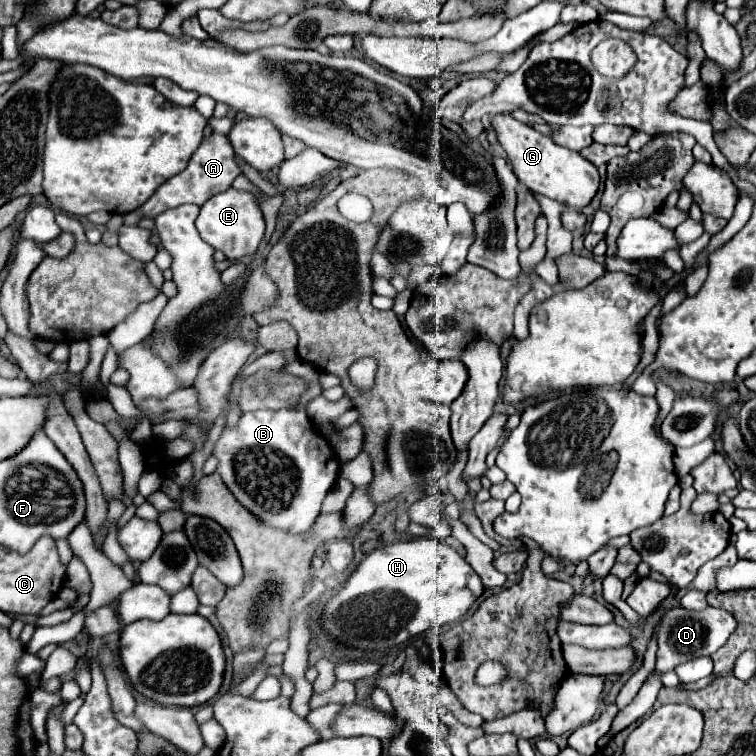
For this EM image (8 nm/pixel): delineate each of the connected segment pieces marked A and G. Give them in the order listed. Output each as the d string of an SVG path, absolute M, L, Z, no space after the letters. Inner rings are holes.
M212 133L210 137L206 137L206 139L200 143L200 147L198 147L198 151L192 155L188 167L186 167L182 173L170 177L166 183L162 183L162 185L158 187L158 191L156 191L140 209L136 209L136 211L132 211L132 213L126 213L126 215L124 215L124 223L126 223L126 225L136 225L140 217L152 217L152 219L154 219L154 217L160 215L162 211L186 203L202 205L202 203L206 203L212 195L226 191L226 189L232 185L232 181L234 181L240 173L242 173L242 171L240 171L240 167L238 167L236 161L234 161L234 149L232 149L228 137L226 137L226 135L216 135L216 133Z
M500 113L492 117L492 129L496 131L498 143L504 147L518 181L526 185L530 191L546 195L550 199L564 201L572 209L582 209L592 201L600 185L600 175L598 169L588 159L582 159L580 153L556 145L550 137L542 135L540 131L536 131L526 123L516 121L508 113Z

